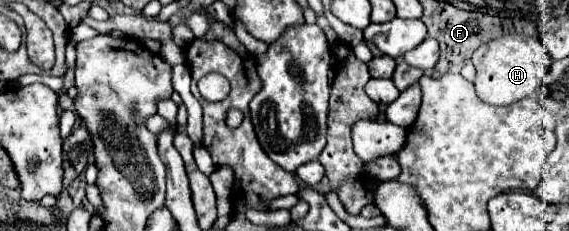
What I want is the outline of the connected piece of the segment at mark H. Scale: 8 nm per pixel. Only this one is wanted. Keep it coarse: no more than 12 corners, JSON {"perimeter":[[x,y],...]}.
{"perimeter":[[539,38],[479,46],[477,96],[493,106],[531,96],[551,68]]}

